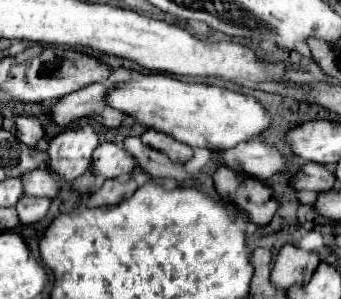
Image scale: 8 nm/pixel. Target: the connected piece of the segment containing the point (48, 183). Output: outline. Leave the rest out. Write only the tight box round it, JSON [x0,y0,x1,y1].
[20,169,60,199]

